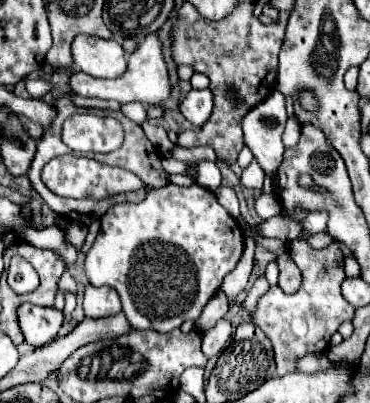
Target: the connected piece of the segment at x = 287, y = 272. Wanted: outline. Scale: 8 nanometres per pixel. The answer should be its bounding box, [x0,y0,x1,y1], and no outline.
[279,258,301,294]

